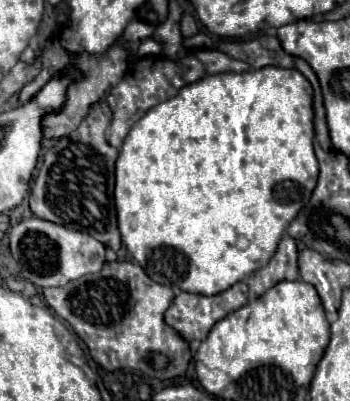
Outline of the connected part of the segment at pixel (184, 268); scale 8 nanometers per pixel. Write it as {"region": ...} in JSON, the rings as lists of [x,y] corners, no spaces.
{"region":[[[264,66],[256,72],[242,74],[216,74],[204,76],[196,84],[188,84],[182,88],[182,94],[158,104],[148,110],[128,132],[120,156],[116,160],[116,212],[118,212],[118,228],[122,234],[122,242],[136,258],[136,262],[148,272],[148,276],[160,284],[176,286],[182,292],[214,296],[230,288],[232,284],[244,280],[252,272],[264,268],[268,260],[274,256],[276,246],[286,230],[286,226],[296,218],[300,208],[310,200],[310,194],[318,182],[318,160],[314,156],[314,110],[312,110],[312,86],[298,70],[286,70],[276,66]]]}

